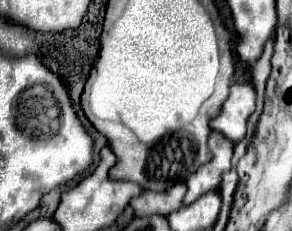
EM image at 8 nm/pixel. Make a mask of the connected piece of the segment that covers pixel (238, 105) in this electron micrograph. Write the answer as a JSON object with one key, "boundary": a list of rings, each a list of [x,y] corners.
{"boundary":[[[233,83],[229,97],[223,103],[217,119],[211,119],[211,129],[223,133],[229,141],[237,143],[245,137],[249,115],[255,111],[255,89],[249,83]]]}

